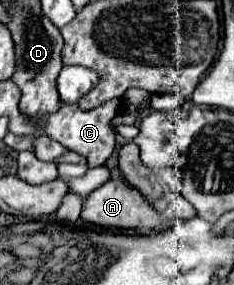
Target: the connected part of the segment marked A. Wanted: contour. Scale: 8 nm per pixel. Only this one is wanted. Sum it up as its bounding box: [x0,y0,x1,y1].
[80,180,160,234]

